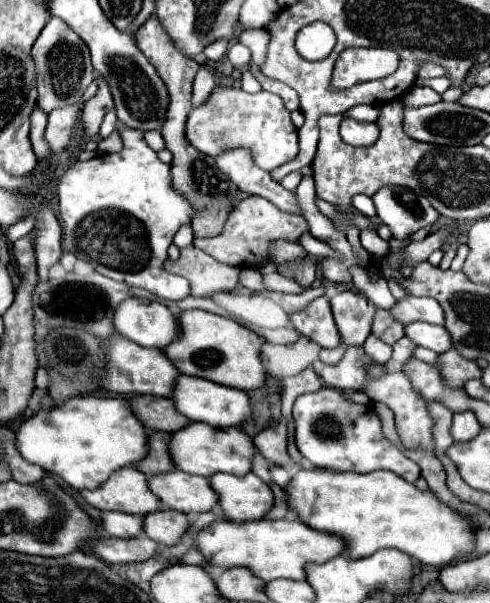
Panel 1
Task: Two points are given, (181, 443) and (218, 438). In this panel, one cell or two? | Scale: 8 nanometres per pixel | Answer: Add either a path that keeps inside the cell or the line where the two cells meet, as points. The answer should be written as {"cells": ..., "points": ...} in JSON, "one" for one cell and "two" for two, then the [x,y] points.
{"cells":"one","points":[[200,442]]}

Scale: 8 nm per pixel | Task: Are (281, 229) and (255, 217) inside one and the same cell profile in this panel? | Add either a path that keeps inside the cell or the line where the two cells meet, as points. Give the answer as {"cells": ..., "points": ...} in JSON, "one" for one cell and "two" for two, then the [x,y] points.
{"cells":"one","points":[[268,223]]}

